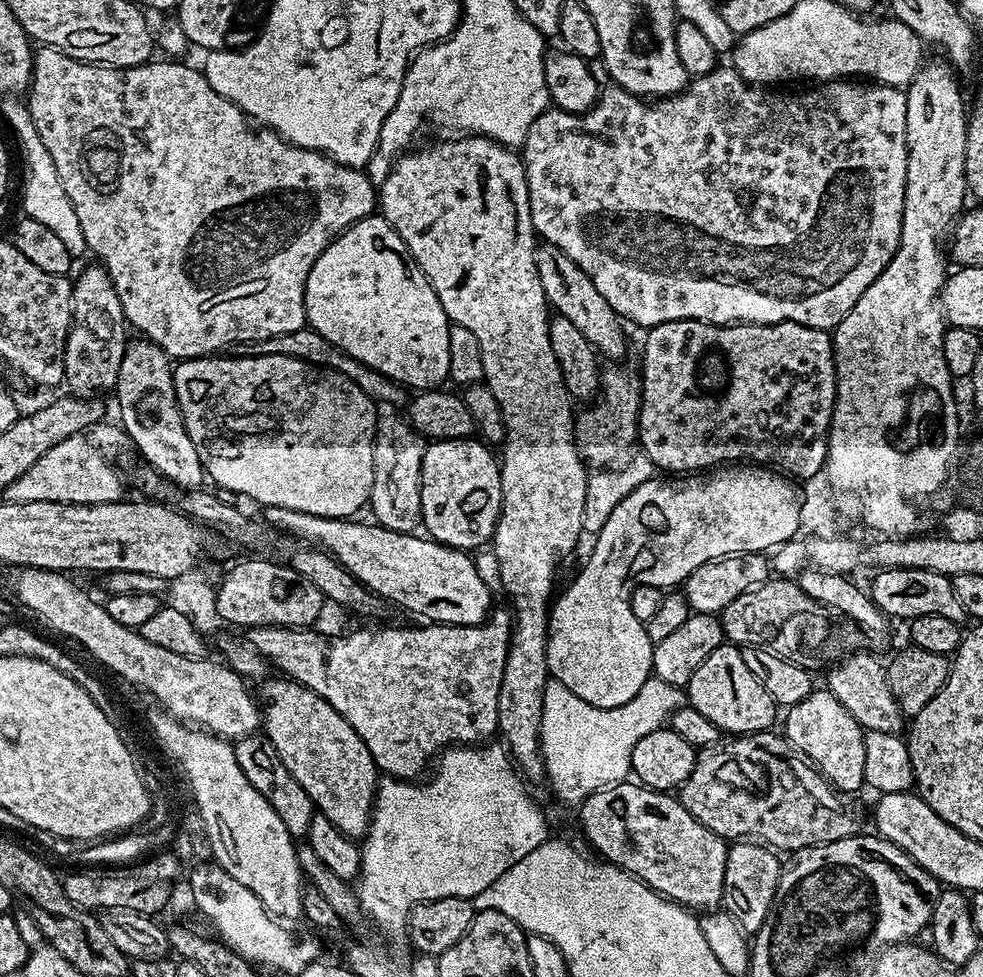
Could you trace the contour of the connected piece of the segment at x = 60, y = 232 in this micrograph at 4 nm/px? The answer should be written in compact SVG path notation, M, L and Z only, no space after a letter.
M8 98L4 104L4 116L12 123L20 144L24 147L24 156L28 159L28 173L24 176L24 216L34 218L34 222L42 222L58 239L74 254L83 253L86 249L86 238L82 238L82 225L78 222L78 214L74 214L74 206L70 198L66 198L66 190L62 190L62 182L58 178L58 170L54 166L54 158L50 158L50 150L42 142L36 129L36 122L19 99Z

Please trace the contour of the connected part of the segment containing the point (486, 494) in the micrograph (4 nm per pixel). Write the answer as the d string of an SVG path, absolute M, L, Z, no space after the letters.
M469 438L466 440L433 440L425 447L424 457L422 458L422 478L420 479L420 518L422 521L422 528L431 539L435 540L437 544L444 544L447 548L456 548L460 552L469 554L475 553L475 548L480 548L491 541L496 523L500 517L500 503L502 502L502 486L500 485L500 466L497 457L492 457L493 449L487 443L481 442L476 438Z

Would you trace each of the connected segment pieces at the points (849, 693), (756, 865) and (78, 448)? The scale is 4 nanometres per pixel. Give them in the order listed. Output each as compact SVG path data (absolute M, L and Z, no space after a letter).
M857 650L845 655L841 664L831 665L833 668L828 672L826 691L834 694L834 698L838 698L838 702L842 702L846 710L850 710L854 722L858 722L865 732L903 733L906 728L906 717L890 690L885 665L879 664L870 653L864 651Z
M732 842L728 844L724 896L732 905L727 905L726 911L732 917L732 921L749 938L755 937L756 931L764 925L772 909L772 899L780 881L782 867L782 860L779 858L781 859L771 847L760 842Z
M101 422L93 424L86 432L79 432L58 446L50 446L22 478L14 478L2 494L9 504L26 502L54 502L55 504L115 504L125 495L124 484L112 465L112 455L126 435L119 423Z

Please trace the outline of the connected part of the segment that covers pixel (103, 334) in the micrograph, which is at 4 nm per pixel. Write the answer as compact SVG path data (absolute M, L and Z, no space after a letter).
M102 266L88 268L80 277L75 277L72 286L72 329L66 338L66 350L64 351L64 384L75 395L85 398L104 394L107 390L115 389L118 378L119 366L122 365L126 335L126 321L124 319L124 307L118 302L118 294L114 290L114 282L108 277L108 271Z

